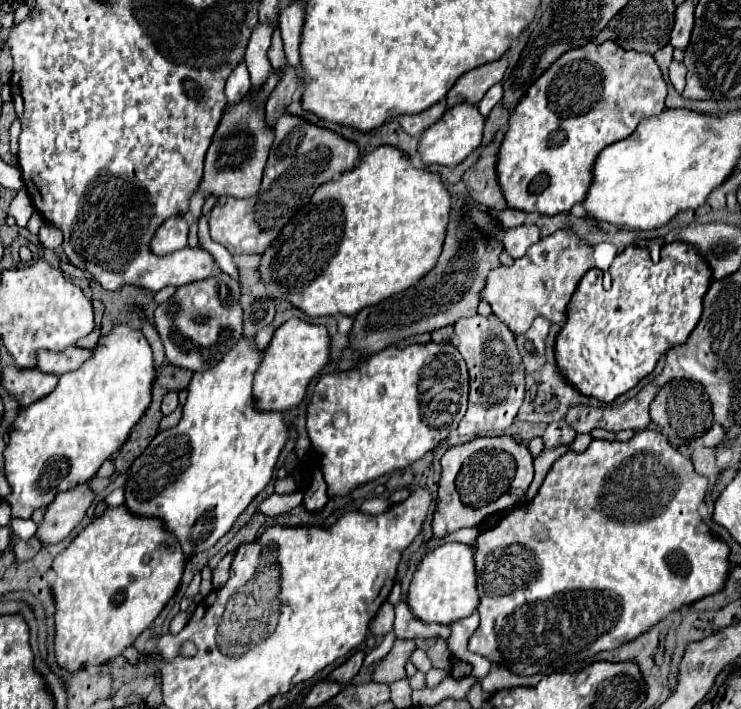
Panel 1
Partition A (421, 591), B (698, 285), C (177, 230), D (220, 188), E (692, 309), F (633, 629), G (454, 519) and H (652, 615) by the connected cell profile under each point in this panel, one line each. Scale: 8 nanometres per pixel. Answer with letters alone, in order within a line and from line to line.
A
B E
C
D
F H
G

